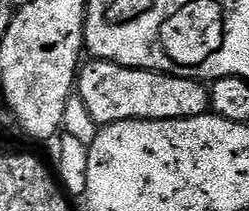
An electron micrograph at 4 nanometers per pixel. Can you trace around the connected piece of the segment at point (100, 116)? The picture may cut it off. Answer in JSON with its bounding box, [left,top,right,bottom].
[78,60,210,127]

